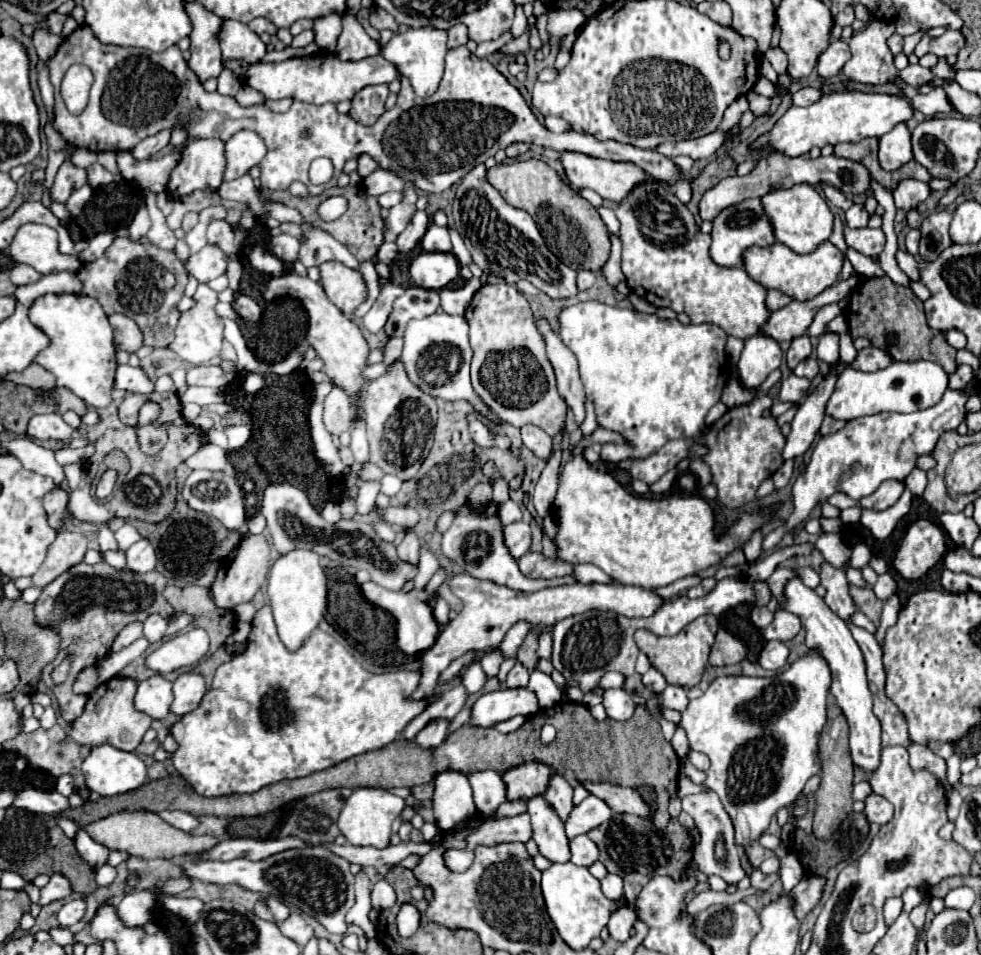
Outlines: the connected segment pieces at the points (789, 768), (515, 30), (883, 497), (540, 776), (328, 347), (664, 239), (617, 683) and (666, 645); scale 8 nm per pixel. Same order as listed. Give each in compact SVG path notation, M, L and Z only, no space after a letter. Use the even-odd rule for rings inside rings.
M809 650L801 660L795 660L785 672L773 678L721 676L709 684L701 698L689 700L679 726L685 730L691 748L707 754L711 760L703 786L717 792L723 808L731 816L737 846L751 846L769 828L769 820L775 812L789 806L803 792L805 782L813 774L819 774L821 760L817 754L817 740L825 726L829 686L831 670L827 668L827 662ZM763 712L773 714L767 718Z
M519 4L517 10L515 10L515 20L513 20L513 26L511 26L511 36L513 38L519 38L527 28L527 18L523 14L523 6Z
M887 480L873 494L865 496L863 500L859 500L859 504L863 508L871 508L871 510L885 510L885 508L893 506L899 500L899 496L903 494L903 490L905 490L903 482L899 482L899 480Z
M539 762L521 764L519 768L507 770L503 774L503 780L507 784L507 798L513 802L517 798L529 800L535 796L543 796L551 776L553 776L553 770Z
M289 272L279 278L271 278L265 290L265 300L273 300L277 296L293 296L299 298L309 314L309 330L307 330L307 340L309 344L317 350L319 358L323 360L323 372L331 378L333 384L343 388L351 400L359 400L361 392L367 384L363 378L363 372L367 368L367 358L369 358L369 344L363 338L361 330L335 306L329 302L325 296L323 288L319 282L313 282L309 278L301 278L295 272Z
M659 182L635 186L615 208L619 218L619 236L623 242L621 270L631 292L649 304L685 312L693 324L715 324L729 336L751 338L765 324L767 290L755 282L745 268L717 266L709 256L711 236L703 234L693 214L677 196Z
M607 672L607 674L599 680L599 686L601 686L603 690L607 690L607 688L621 688L623 684L625 684L625 678L619 676L617 672Z
M707 614L707 616L699 616L691 624L687 624L687 628L683 628L683 632L679 632L675 636L667 636L667 638L655 636L649 630L639 630L639 632L635 632L635 642L637 642L639 650L649 658L651 666L657 668L659 672L663 672L663 676L669 684L675 684L681 688L693 688L701 682L717 628L719 628L717 618Z

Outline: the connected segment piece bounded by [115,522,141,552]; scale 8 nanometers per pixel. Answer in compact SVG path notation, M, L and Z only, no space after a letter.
M129 522L123 524L123 526L115 532L115 540L117 540L121 552L125 552L125 550L127 550L131 544L135 544L139 538L141 538L141 534L139 534Z

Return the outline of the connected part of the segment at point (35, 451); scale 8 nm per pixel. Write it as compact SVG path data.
M23 436L23 438L15 438L11 442L1 442L1 444L11 448L11 452L21 460L21 464L27 470L39 472L43 476L51 476L57 484L61 484L65 480L63 468L57 464L55 454L51 450L45 450L45 448L37 446L31 438Z

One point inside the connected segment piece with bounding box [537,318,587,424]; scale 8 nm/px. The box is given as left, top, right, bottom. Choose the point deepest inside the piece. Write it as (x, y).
(570, 387)

